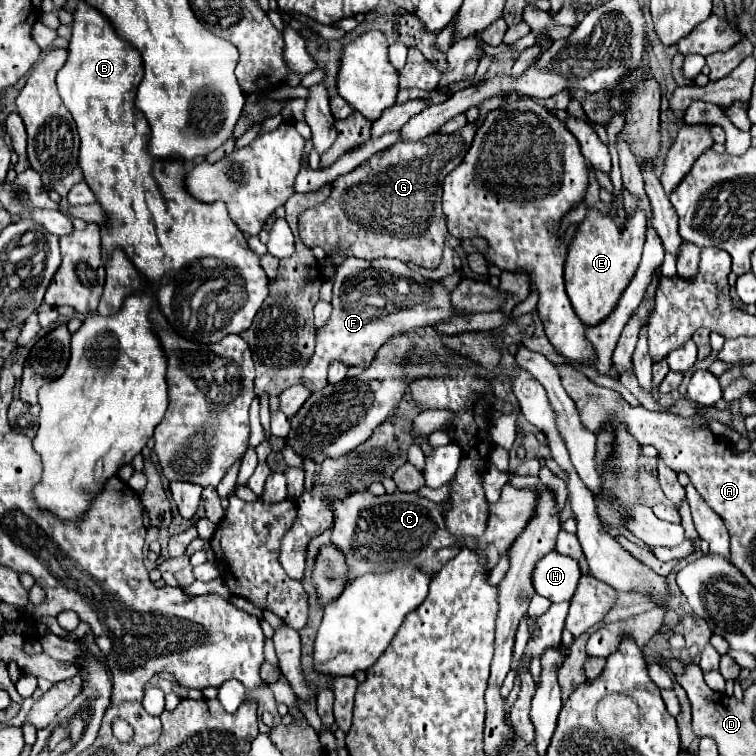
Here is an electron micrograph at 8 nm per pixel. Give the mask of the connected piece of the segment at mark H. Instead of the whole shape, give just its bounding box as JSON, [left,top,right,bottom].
[532,550,580,602]

